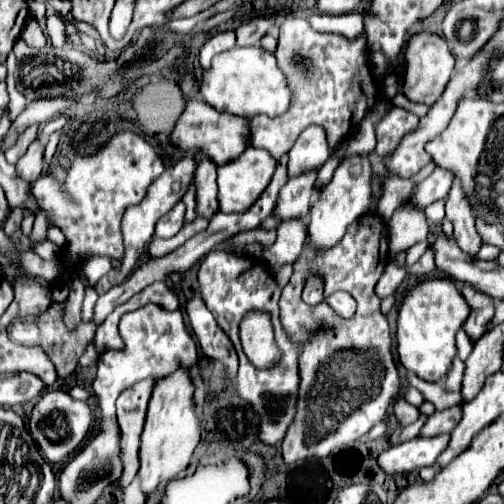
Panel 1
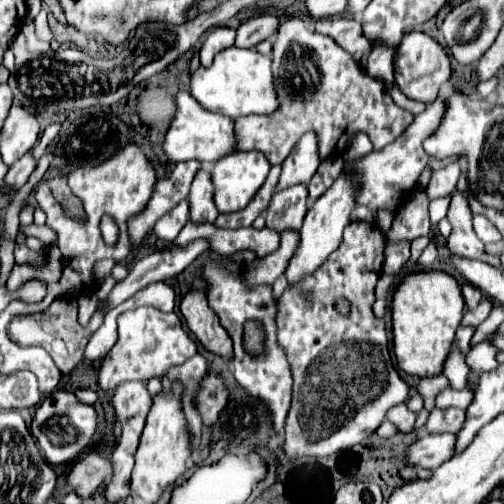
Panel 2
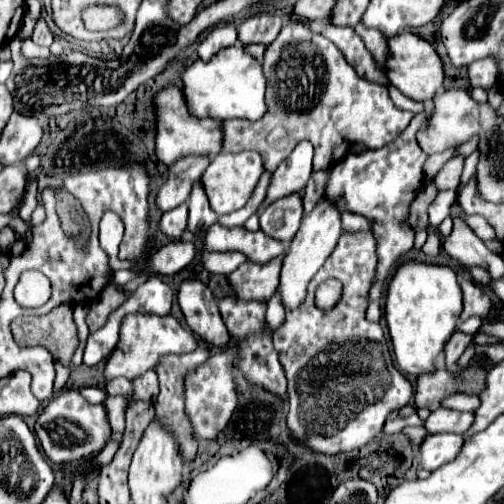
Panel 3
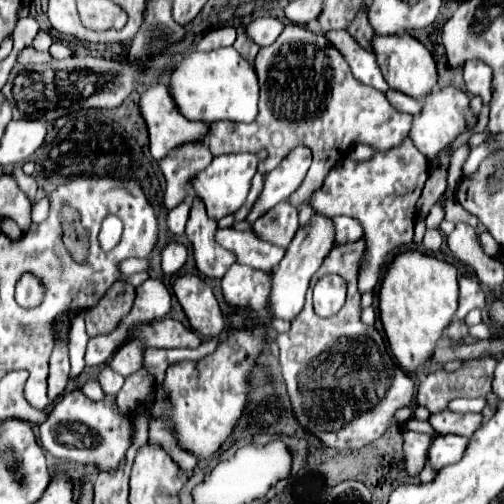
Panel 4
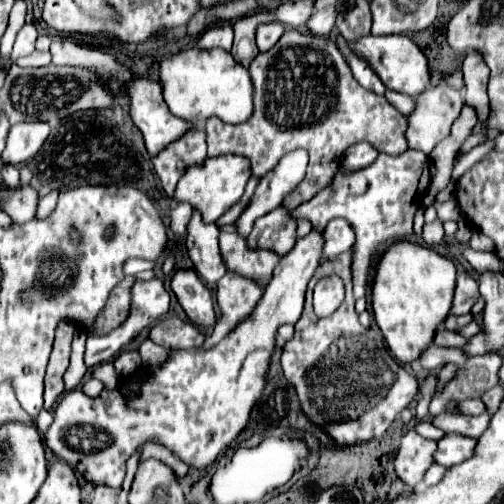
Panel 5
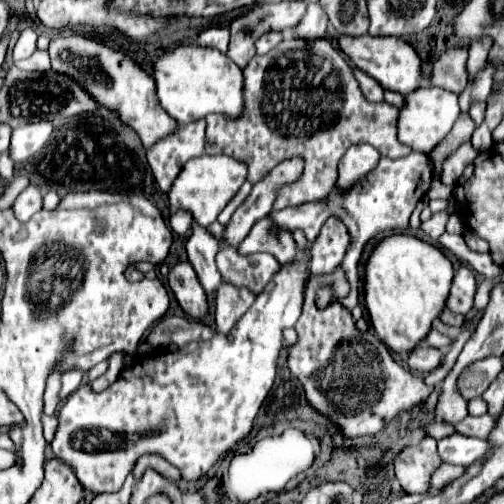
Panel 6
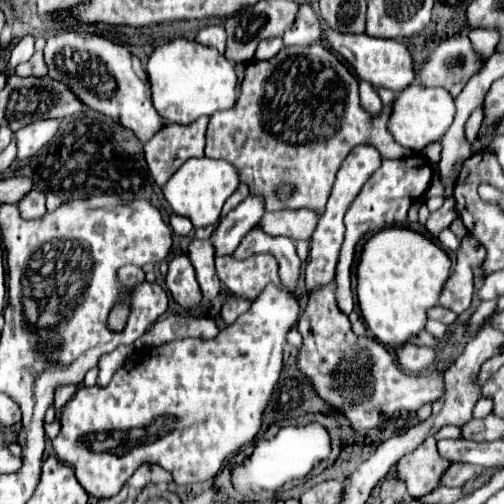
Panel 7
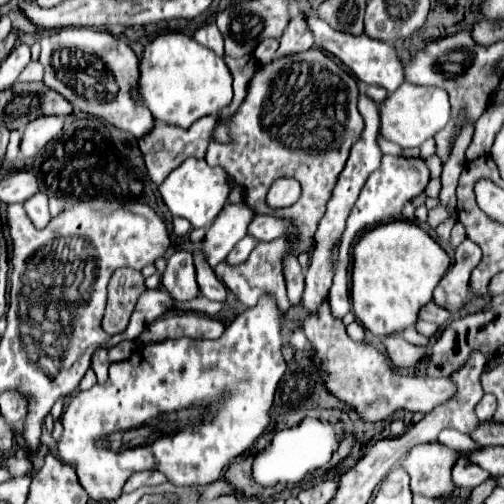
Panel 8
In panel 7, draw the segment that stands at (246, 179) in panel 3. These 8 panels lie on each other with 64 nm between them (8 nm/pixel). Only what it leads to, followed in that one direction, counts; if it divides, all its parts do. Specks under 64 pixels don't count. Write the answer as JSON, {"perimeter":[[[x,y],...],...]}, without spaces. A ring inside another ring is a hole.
{"perimeter":[[[202,156],[202,158],[186,160],[178,168],[178,172],[168,180],[162,192],[176,214],[188,216],[194,228],[204,228],[208,224],[218,222],[224,202],[238,188],[238,184],[240,184],[240,178],[238,178],[236,166],[232,166],[226,160],[212,160],[212,158]]]}

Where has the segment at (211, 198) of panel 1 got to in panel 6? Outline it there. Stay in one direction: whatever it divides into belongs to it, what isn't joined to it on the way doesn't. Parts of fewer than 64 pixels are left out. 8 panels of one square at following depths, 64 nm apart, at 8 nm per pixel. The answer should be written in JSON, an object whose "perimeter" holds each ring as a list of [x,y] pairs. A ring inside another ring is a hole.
{"perimeter":[[[194,222],[192,236],[186,242],[186,252],[188,252],[188,260],[190,260],[192,268],[196,270],[198,280],[204,286],[204,290],[208,294],[214,292],[222,282],[222,276],[220,276],[216,260],[214,260],[216,252],[218,252],[218,240],[210,234],[208,228]]]}

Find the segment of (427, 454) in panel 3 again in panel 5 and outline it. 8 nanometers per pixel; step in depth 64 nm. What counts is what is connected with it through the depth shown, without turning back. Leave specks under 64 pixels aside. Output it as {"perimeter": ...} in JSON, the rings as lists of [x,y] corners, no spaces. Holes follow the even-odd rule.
{"perimeter":[[[444,434],[438,440],[438,450],[434,452],[434,462],[450,468],[452,464],[460,464],[464,458],[472,456],[472,448],[476,446],[474,438],[460,434]]]}

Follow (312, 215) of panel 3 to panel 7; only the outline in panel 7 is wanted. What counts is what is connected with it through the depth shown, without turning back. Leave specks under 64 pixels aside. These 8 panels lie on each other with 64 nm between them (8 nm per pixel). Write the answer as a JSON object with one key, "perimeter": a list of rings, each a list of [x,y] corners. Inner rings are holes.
{"perimeter":[[[268,284],[262,294],[256,298],[256,302],[252,302],[250,310],[244,312],[242,316],[238,316],[238,320],[228,326],[228,328],[222,328],[218,332],[216,338],[212,340],[196,340],[196,338],[188,338],[188,340],[176,340],[176,342],[168,342],[164,346],[158,346],[158,348],[146,348],[146,350],[138,350],[134,352],[122,368],[118,368],[118,372],[114,374],[112,382],[106,386],[106,388],[98,388],[98,386],[82,386],[78,388],[78,392],[72,396],[72,400],[62,408],[62,414],[60,414],[60,434],[52,440],[52,446],[54,446],[54,452],[56,456],[74,468],[76,472],[76,478],[78,482],[82,484],[82,488],[94,496],[94,498],[108,498],[108,496],[116,496],[120,492],[120,488],[128,482],[128,478],[132,476],[132,472],[142,464],[142,462],[156,462],[160,464],[162,468],[170,470],[174,474],[174,482],[176,484],[194,484],[194,482],[204,482],[204,480],[210,480],[214,478],[220,470],[222,470],[222,462],[226,456],[230,456],[232,452],[236,452],[238,448],[250,444],[258,430],[260,430],[260,422],[262,422],[262,414],[264,414],[264,408],[272,396],[272,390],[278,382],[278,376],[280,376],[280,370],[282,370],[282,346],[284,346],[284,340],[286,340],[286,334],[288,330],[292,328],[292,324],[298,320],[300,316],[300,304],[298,304],[298,298],[296,294],[292,294],[284,284],[276,286],[276,284]]]}

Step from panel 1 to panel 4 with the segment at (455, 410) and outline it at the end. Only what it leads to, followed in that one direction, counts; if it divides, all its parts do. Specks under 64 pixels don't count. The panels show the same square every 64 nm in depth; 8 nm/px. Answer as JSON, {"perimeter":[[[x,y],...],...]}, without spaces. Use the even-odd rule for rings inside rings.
{"perimeter":[[[446,408],[430,414],[428,422],[438,434],[460,434],[470,438],[480,428],[480,414],[458,414]]]}

